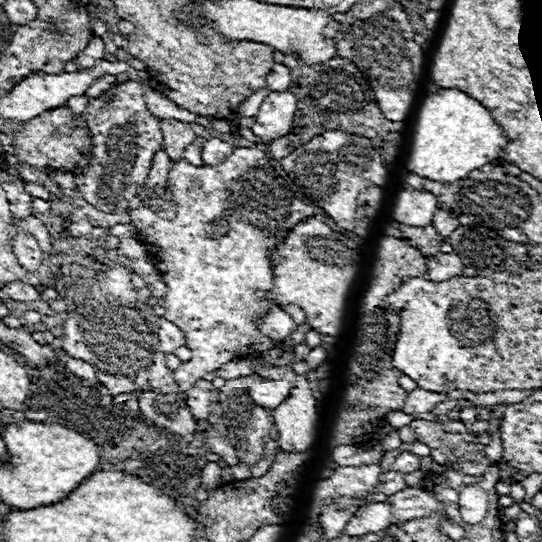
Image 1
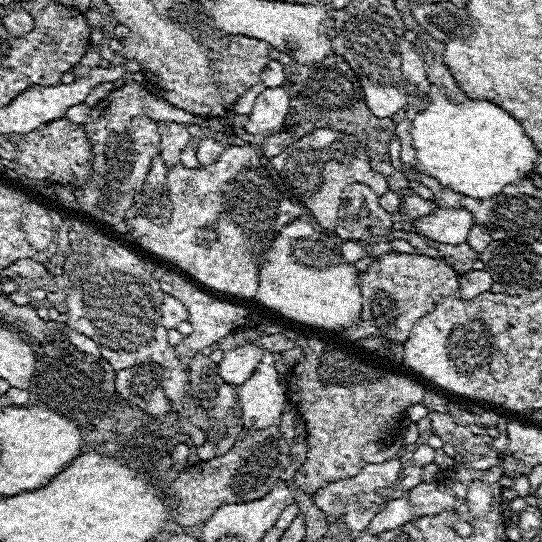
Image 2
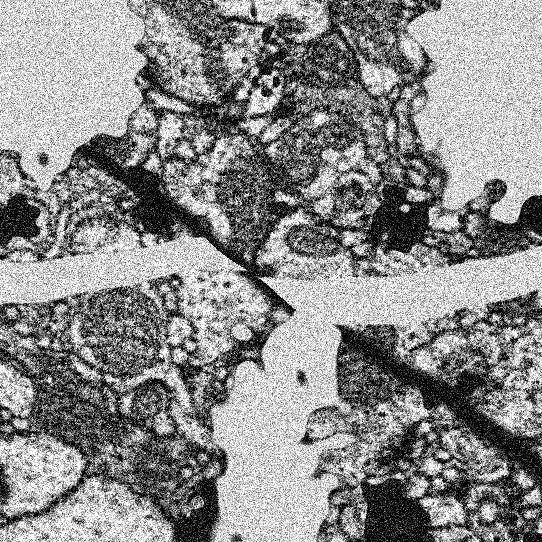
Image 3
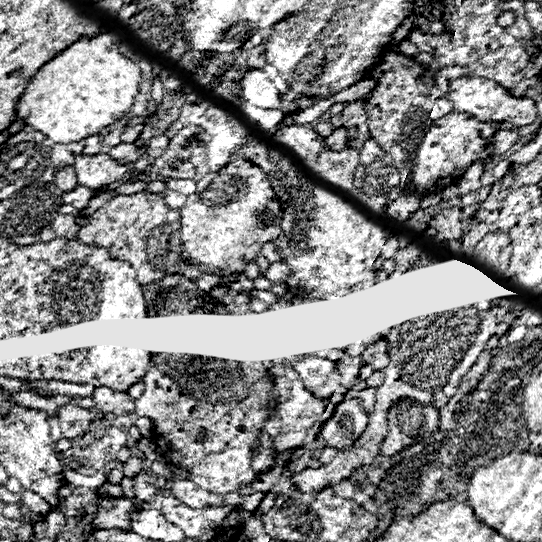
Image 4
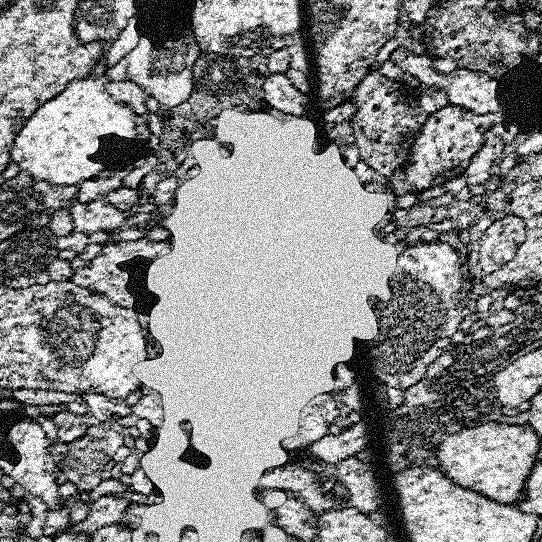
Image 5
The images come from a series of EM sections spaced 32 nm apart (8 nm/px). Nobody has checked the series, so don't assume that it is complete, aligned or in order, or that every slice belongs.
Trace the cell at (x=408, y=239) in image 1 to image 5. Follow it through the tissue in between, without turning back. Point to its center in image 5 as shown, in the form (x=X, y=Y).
(x=76, y=242)

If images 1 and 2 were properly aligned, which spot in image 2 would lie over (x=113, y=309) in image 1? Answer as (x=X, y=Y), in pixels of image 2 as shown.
(x=117, y=285)

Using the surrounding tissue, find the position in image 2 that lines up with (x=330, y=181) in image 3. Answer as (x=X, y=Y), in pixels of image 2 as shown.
(x=335, y=192)

